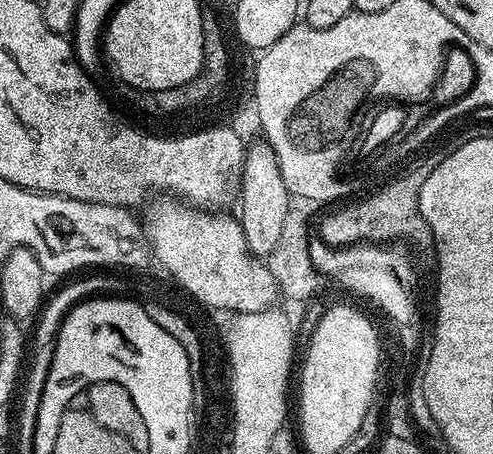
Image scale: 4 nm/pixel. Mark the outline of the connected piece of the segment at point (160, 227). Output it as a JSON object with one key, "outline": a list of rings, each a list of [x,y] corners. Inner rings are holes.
{"outline":[[[195,214],[199,216],[159,216],[145,228],[145,235],[153,249],[153,256],[159,259],[158,267],[162,271],[174,274],[182,279],[187,288],[197,296],[202,296],[211,310],[224,308],[224,313],[263,312],[280,299],[280,290],[274,281],[274,271],[267,269],[262,259],[255,256],[245,242],[243,227],[231,214]]]}

